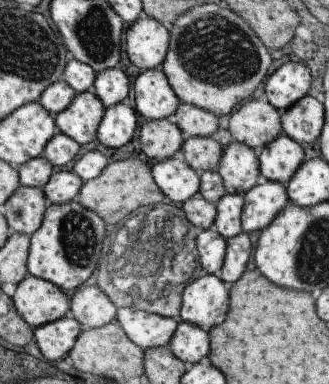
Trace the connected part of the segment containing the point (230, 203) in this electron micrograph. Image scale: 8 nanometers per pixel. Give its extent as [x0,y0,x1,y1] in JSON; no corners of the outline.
[213,193,243,240]

